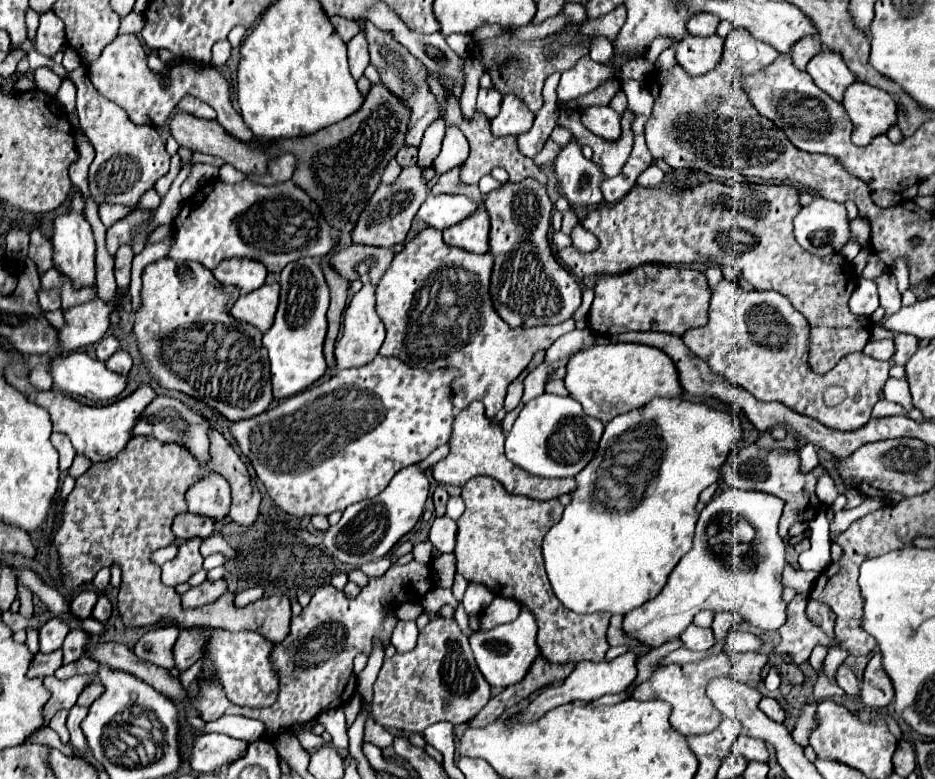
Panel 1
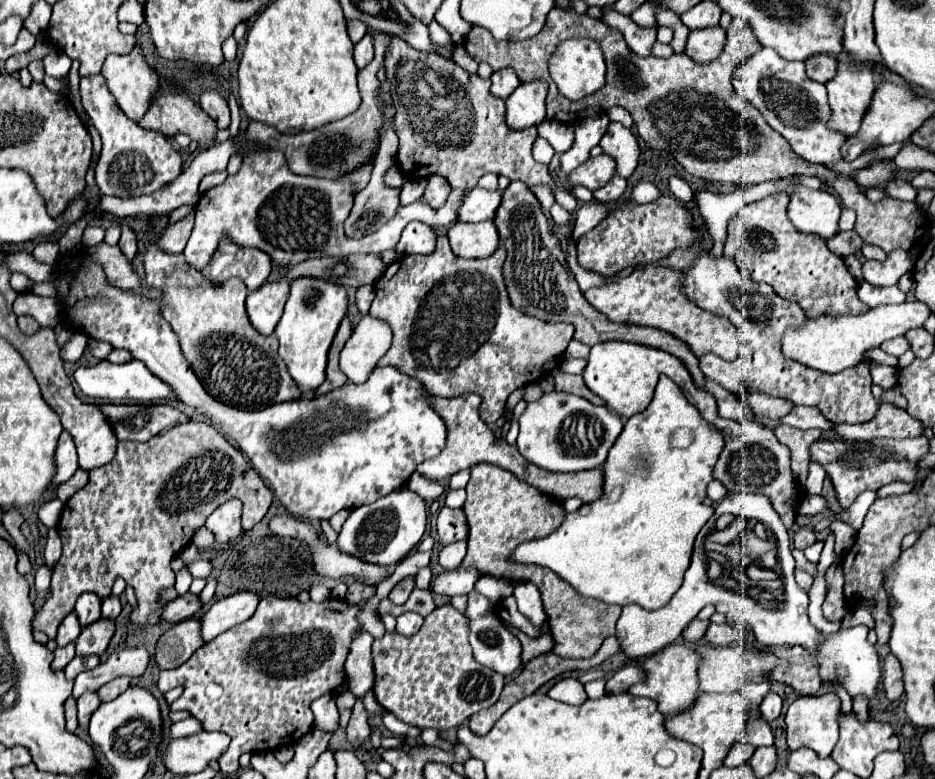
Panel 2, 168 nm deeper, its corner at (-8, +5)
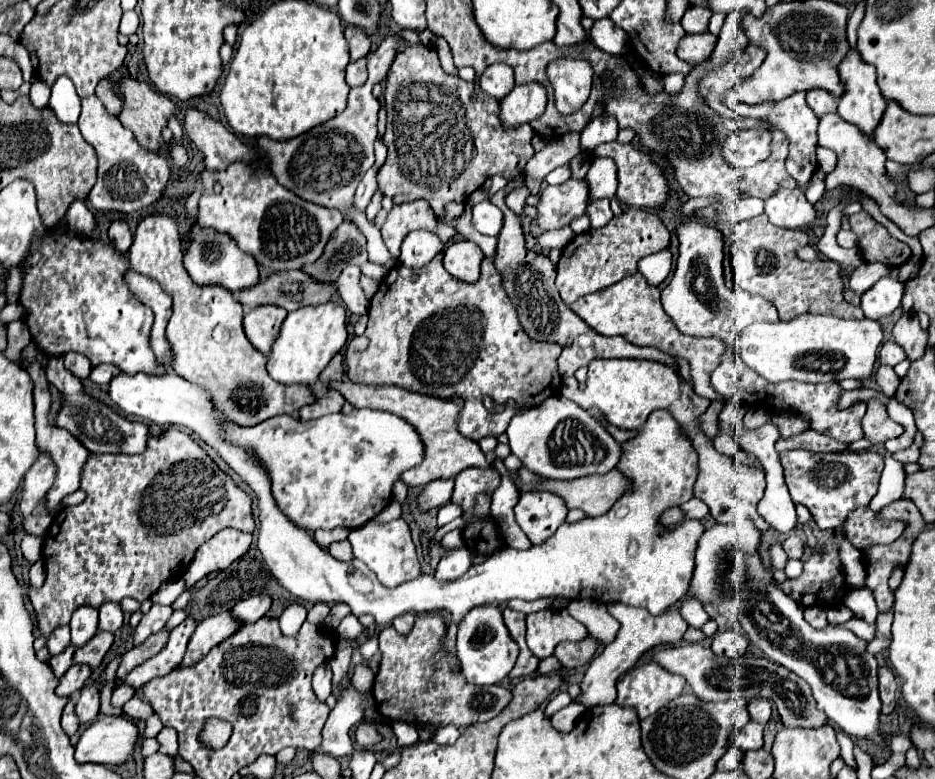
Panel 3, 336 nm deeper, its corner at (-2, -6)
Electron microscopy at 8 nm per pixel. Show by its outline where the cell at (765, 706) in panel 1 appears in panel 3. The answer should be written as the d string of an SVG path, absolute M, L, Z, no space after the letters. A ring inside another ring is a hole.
M752 700L750 704L748 704L748 712L750 712L750 718L754 720L754 722L758 722L758 724L768 724L768 720L770 720L770 712L772 712L772 708L770 708L770 704L766 702L766 700Z

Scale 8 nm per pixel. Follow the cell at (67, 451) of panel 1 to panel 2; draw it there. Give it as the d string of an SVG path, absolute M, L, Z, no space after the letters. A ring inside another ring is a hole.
M62 431L60 439L58 439L58 447L56 447L54 459L56 459L56 475L52 477L52 483L60 485L60 483L68 481L78 469L76 447L74 447L72 437L66 431Z

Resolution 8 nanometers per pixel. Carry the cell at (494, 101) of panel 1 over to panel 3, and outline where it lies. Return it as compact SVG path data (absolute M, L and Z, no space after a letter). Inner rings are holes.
M494 64L478 78L478 84L488 96L500 100L514 88L514 72L508 64Z

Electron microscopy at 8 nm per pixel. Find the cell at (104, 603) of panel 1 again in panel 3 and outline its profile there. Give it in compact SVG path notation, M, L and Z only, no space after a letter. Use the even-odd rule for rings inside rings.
M106 602L106 604L100 608L98 628L100 628L100 630L108 630L108 632L116 632L120 626L122 626L122 610L120 610L120 604Z

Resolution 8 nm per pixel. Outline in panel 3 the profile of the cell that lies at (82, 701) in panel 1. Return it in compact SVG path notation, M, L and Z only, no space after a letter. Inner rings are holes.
M118 686L118 688L112 692L110 704L112 704L114 708L122 708L122 706L132 698L132 694L134 694L134 690L130 690L130 686Z

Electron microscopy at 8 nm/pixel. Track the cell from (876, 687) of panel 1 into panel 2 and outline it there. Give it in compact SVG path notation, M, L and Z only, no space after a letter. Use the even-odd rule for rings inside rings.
M890 653L882 663L882 683L884 683L886 697L890 701L896 701L904 693L904 679L902 677L904 677L904 673L902 673L900 661Z

